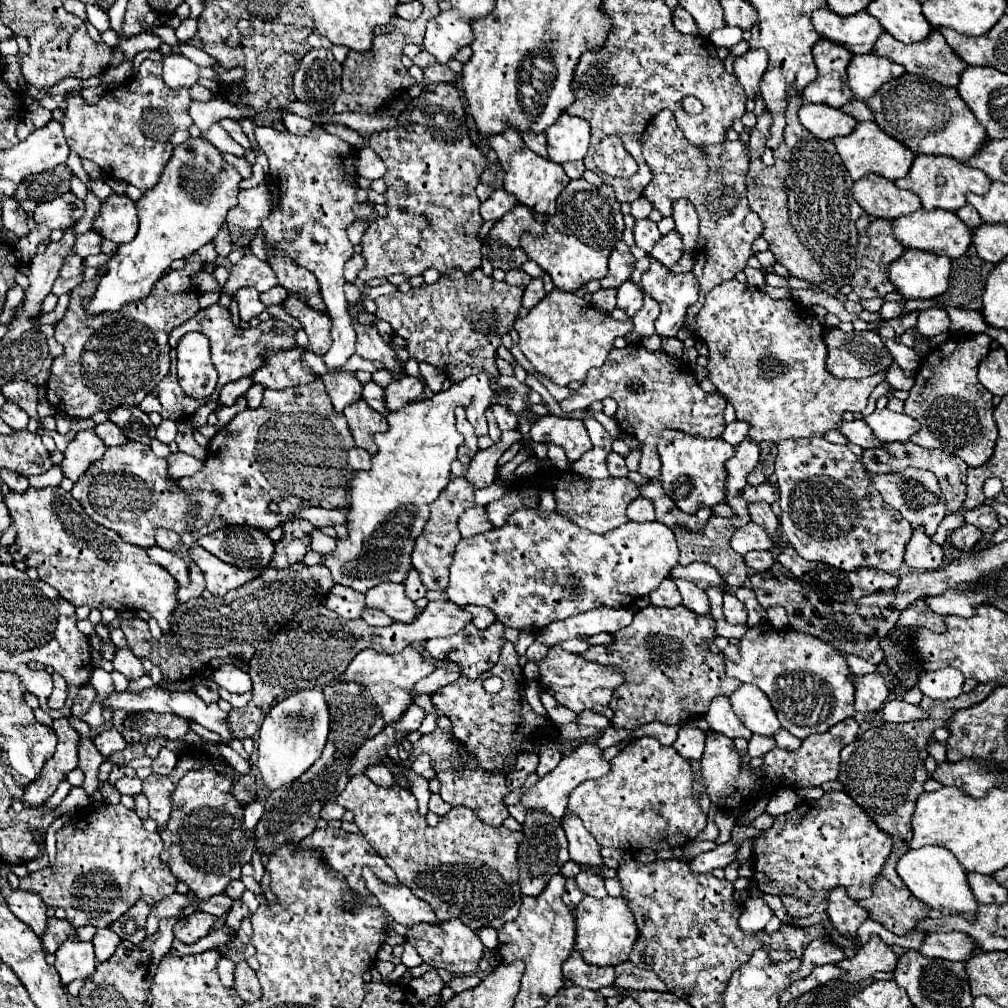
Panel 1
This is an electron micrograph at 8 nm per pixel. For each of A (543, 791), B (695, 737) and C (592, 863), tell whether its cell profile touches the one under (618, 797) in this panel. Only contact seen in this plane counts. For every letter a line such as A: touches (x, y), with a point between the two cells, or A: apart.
A: touches (586, 780)
B: touches (679, 753)
C: touches (584, 826)

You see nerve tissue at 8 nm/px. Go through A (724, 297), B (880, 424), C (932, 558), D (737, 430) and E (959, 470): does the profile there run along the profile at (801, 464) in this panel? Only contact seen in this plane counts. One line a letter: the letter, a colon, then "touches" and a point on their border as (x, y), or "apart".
A: touches (800, 438)
B: apart
C: touches (906, 544)
D: apart
E: touches (864, 465)

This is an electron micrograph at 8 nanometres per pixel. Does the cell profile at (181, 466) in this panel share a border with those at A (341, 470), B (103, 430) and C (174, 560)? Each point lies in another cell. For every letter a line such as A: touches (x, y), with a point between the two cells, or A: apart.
A: touches (199, 469)
B: apart
C: apart

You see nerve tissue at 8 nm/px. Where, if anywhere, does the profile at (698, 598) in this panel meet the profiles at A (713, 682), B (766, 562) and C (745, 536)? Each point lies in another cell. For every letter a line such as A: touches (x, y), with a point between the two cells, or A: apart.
A: touches (693, 610)
B: apart
C: apart

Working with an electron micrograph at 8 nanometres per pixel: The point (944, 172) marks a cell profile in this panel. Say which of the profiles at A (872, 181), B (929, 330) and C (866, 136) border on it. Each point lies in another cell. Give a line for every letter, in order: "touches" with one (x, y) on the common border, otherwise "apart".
A: touches (911, 192)
B: apart
C: touches (909, 170)

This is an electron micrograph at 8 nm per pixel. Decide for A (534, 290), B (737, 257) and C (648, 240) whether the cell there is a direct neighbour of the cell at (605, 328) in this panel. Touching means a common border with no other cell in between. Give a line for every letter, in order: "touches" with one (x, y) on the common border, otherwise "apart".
A: touches (538, 302)
B: apart
C: apart

